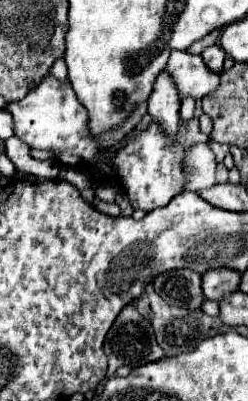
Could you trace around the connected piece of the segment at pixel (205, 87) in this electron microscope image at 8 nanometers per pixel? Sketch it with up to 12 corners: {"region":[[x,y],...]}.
{"region":[[172,51],[164,71],[180,99],[204,99],[220,73],[200,55]]}

